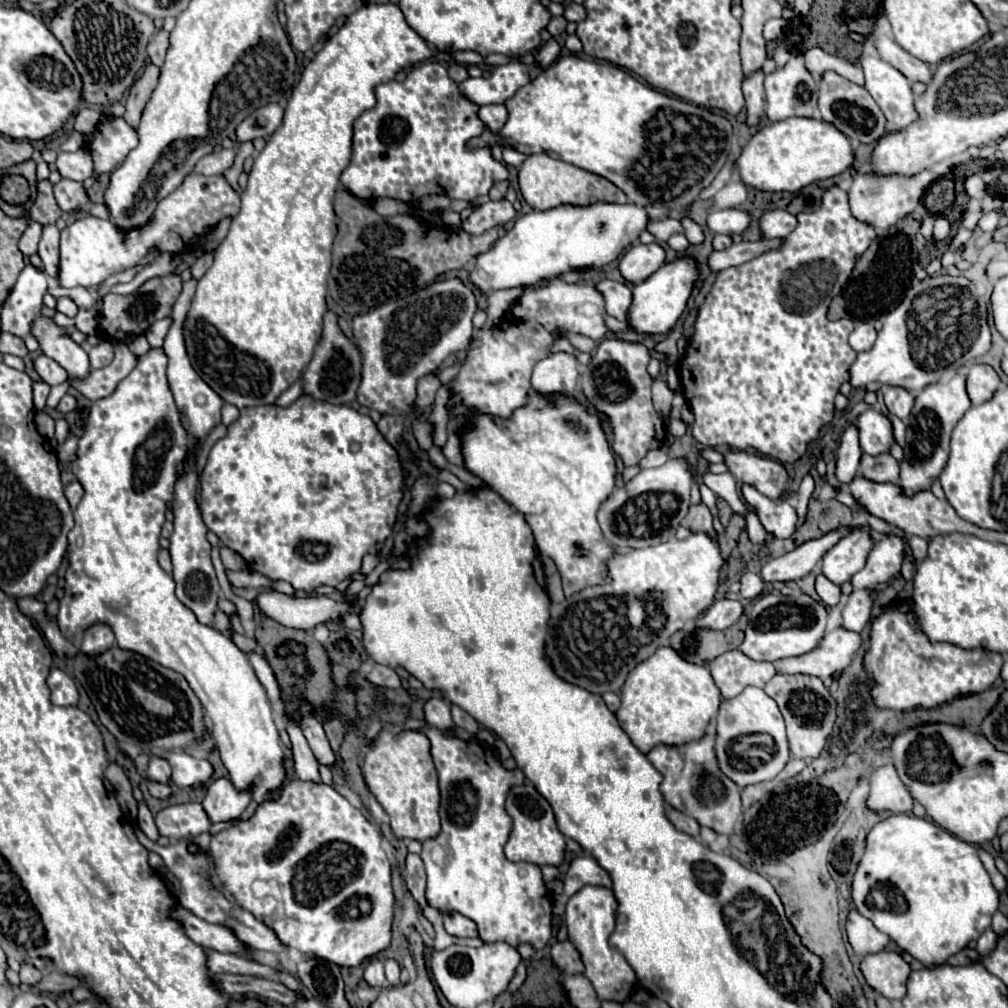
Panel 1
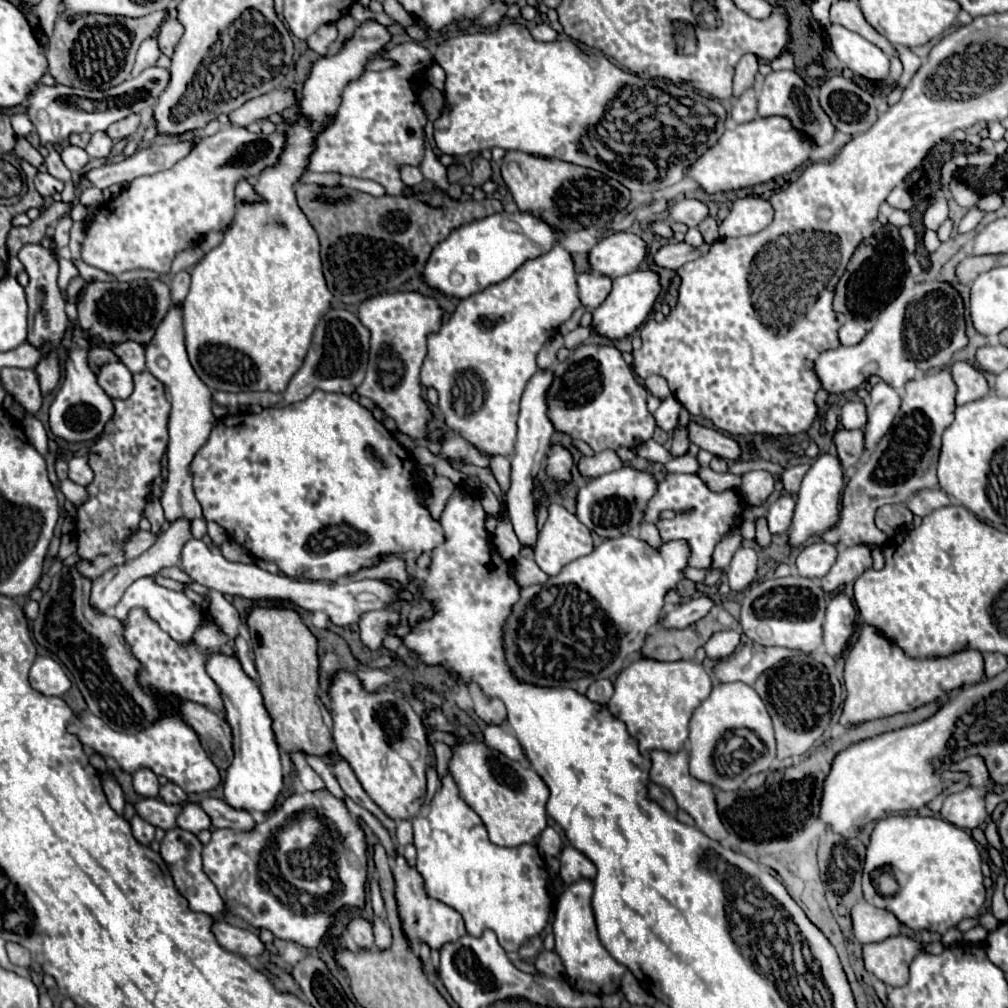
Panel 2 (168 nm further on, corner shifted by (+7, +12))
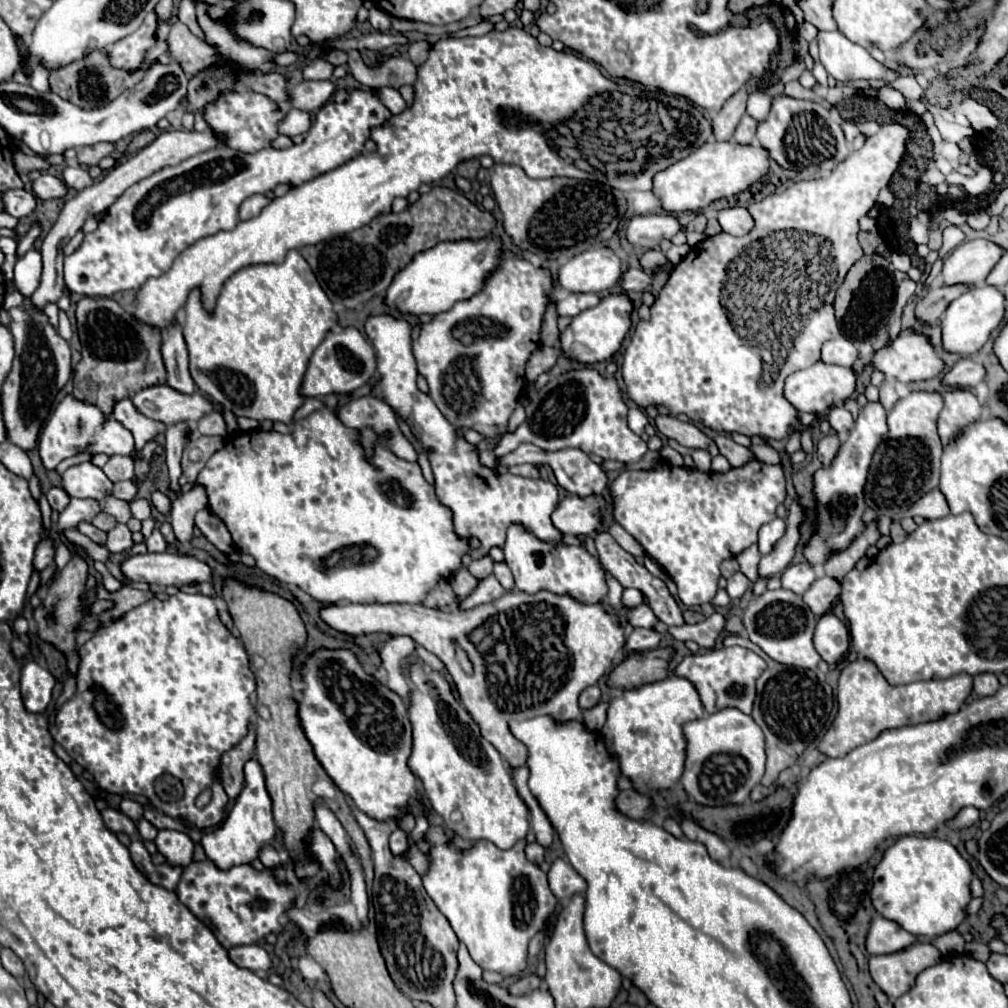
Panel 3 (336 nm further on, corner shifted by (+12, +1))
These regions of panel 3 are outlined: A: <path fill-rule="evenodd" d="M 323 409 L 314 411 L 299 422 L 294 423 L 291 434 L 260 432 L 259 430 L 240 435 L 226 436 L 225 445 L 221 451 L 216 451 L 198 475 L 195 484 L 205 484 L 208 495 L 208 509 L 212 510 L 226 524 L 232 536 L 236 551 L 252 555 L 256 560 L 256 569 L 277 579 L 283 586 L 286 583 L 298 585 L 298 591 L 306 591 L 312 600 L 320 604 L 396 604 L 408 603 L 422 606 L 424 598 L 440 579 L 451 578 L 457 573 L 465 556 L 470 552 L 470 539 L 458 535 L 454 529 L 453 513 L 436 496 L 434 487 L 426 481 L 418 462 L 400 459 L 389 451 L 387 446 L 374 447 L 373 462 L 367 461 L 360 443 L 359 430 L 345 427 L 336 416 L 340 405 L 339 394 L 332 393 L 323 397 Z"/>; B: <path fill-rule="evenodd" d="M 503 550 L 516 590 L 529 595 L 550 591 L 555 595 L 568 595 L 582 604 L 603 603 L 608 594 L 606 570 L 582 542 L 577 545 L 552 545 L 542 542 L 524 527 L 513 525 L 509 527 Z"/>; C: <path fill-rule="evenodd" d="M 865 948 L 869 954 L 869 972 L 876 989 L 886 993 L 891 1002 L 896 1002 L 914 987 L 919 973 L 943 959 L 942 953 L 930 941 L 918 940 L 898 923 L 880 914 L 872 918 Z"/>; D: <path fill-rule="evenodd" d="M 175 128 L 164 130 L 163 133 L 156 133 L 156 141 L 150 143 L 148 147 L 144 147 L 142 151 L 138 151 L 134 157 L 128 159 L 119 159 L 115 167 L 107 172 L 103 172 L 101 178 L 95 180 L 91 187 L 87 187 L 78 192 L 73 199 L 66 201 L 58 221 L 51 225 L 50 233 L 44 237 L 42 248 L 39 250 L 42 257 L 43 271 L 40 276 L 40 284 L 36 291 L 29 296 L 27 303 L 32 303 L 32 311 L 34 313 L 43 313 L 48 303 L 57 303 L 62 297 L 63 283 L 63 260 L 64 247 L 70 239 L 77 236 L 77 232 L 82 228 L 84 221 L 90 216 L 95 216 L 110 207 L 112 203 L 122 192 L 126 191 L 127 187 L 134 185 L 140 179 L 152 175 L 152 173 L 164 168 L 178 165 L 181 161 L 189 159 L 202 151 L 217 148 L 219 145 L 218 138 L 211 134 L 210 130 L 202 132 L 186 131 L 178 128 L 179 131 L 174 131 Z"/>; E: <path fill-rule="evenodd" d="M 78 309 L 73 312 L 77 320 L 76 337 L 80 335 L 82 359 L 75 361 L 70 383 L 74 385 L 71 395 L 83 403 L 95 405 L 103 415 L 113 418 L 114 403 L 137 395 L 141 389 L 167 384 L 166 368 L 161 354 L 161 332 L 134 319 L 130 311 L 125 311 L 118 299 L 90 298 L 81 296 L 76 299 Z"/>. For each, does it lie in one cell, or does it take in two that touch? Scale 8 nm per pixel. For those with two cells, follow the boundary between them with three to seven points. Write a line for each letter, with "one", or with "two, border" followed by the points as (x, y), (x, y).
A: one
B: one
C: two, border (918, 940), (896, 952), (869, 956)
D: one
E: one

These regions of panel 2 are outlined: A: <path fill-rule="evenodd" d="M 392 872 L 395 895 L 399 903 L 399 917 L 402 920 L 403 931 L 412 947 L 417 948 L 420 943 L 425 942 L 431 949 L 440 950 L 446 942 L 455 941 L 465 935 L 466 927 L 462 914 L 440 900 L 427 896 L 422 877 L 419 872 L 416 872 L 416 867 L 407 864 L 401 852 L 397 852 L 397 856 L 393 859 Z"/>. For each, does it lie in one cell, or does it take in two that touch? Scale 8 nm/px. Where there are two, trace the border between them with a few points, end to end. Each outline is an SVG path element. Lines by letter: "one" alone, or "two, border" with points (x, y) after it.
A: one

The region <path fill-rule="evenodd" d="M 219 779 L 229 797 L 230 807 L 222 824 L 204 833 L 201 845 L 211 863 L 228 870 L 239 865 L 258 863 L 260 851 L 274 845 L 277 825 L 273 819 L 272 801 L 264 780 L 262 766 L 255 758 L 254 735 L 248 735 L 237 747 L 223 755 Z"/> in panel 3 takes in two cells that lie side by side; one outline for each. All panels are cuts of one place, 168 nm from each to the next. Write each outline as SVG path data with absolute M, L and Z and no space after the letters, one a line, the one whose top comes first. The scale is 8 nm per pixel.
M248 735L237 747L223 755L218 774L230 803L236 801L244 788L244 767L247 761L253 758L255 758L254 735Z
M256 758L249 759L244 767L245 785L236 801L230 803L227 816L214 831L204 833L201 845L211 863L218 869L228 870L239 865L258 863L260 851L274 845L277 825L273 819L272 801L264 780L262 766Z

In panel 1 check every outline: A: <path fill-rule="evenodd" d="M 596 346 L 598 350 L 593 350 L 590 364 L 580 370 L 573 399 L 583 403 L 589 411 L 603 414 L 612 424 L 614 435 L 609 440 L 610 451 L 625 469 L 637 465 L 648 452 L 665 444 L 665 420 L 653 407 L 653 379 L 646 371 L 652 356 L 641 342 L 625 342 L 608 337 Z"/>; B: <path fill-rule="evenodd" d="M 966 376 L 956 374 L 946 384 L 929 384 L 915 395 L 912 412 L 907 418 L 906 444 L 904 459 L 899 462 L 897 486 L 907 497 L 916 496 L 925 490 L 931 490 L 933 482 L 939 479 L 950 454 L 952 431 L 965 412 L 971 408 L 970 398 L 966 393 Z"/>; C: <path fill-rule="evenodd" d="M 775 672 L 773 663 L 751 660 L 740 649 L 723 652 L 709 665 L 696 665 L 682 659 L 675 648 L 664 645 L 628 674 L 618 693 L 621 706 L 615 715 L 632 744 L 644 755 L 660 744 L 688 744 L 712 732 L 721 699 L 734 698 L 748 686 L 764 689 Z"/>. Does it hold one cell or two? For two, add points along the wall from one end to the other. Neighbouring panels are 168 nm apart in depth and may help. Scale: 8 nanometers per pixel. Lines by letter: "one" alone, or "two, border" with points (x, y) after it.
A: one
B: one
C: two, border (709, 665), (708, 669), (711, 678), (719, 690), (721, 698)

